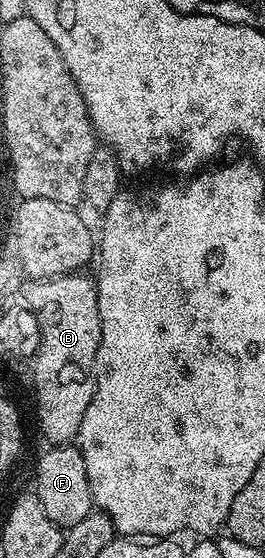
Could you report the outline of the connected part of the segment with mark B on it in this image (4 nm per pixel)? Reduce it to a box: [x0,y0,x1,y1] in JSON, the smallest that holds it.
[24,272,100,446]

